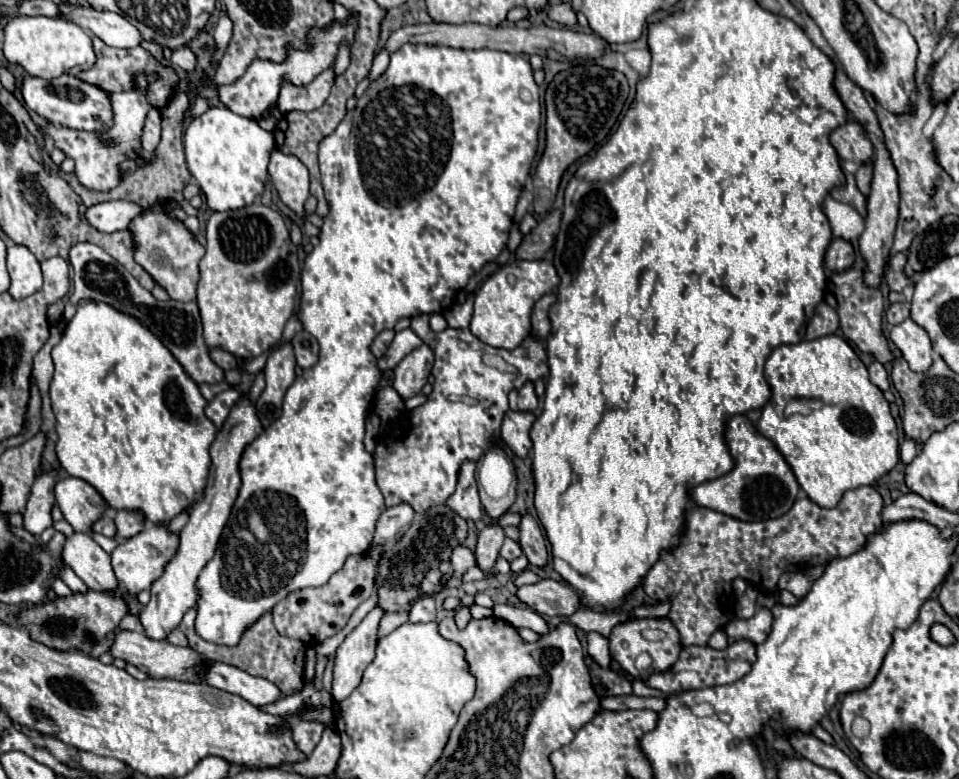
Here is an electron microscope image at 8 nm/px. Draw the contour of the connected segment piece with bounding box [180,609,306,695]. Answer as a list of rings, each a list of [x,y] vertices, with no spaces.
[[[188,609],[184,619],[182,619],[182,631],[188,637],[188,647],[194,649],[196,653],[200,653],[206,659],[212,661],[222,661],[228,665],[234,665],[242,671],[248,671],[250,675],[262,677],[272,681],[284,695],[294,695],[302,689],[302,681],[304,681],[304,659],[306,659],[306,643],[298,641],[298,639],[288,639],[278,635],[278,631],[274,629],[272,623],[272,613],[264,613],[256,623],[252,623],[240,643],[236,647],[226,647],[226,645],[216,645],[216,643],[208,643],[204,641],[196,631],[194,631],[194,619],[196,619],[196,609]]]

